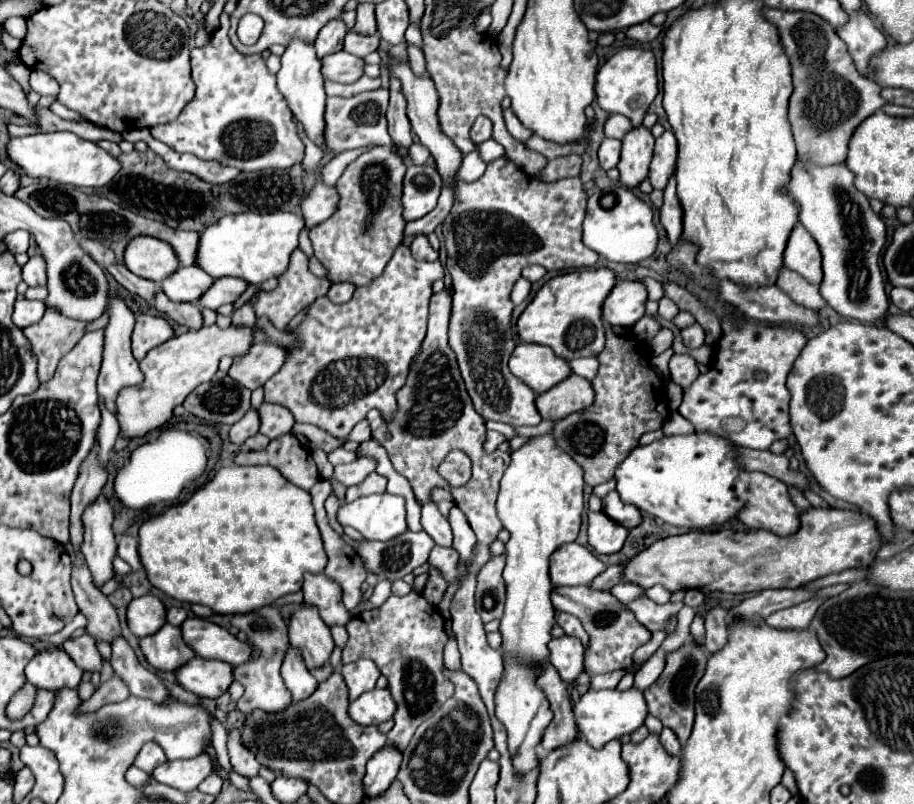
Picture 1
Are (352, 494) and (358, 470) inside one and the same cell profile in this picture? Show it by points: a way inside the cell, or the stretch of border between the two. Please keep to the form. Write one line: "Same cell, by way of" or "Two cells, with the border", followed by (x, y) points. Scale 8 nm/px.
Two cells, with the border (347, 487), (360, 484), (360, 482), (363, 482), (370, 474), (373, 474), (376, 471)

